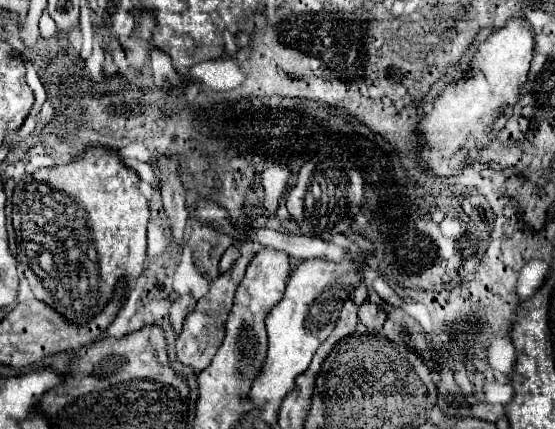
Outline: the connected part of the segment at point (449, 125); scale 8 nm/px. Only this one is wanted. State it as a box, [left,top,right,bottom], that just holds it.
[418,19,534,177]

